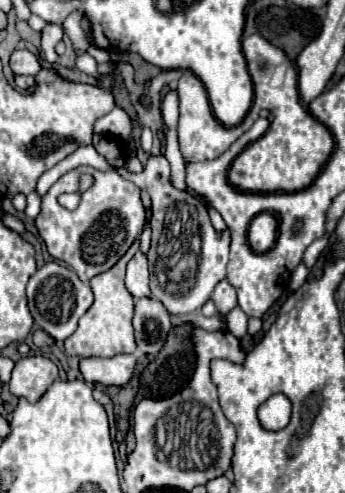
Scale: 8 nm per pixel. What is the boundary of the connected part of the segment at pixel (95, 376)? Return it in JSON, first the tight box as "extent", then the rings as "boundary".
{"extent":[80,355,136,385],"boundary":[[[116,355],[110,359],[90,357],[80,359],[80,371],[84,381],[88,383],[102,383],[102,385],[126,385],[134,375],[136,367],[134,355]]]}

